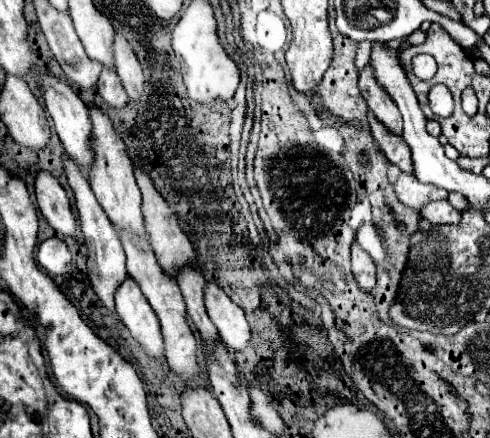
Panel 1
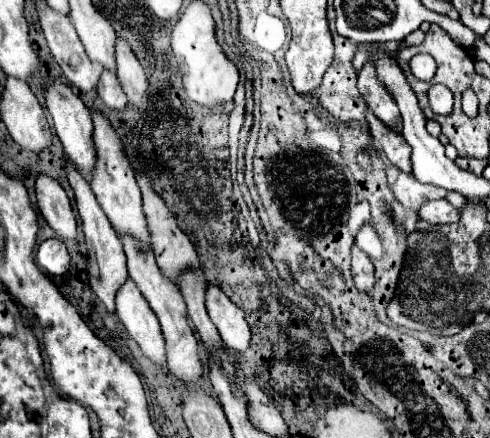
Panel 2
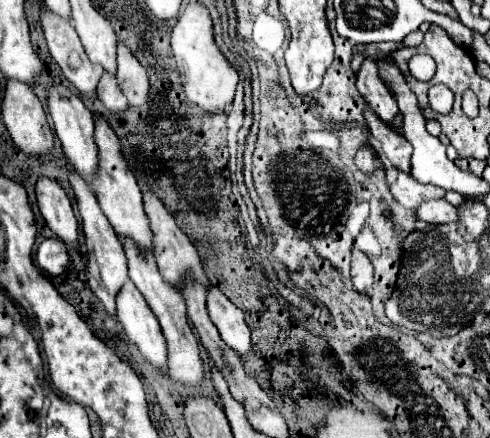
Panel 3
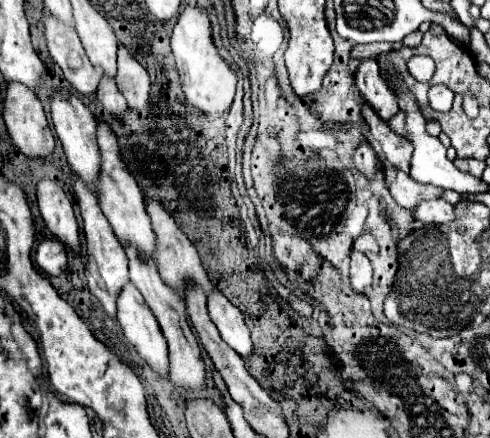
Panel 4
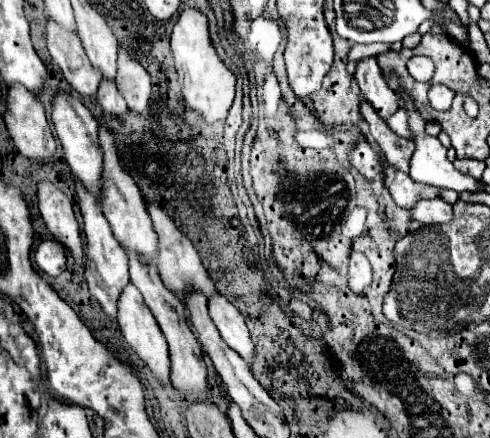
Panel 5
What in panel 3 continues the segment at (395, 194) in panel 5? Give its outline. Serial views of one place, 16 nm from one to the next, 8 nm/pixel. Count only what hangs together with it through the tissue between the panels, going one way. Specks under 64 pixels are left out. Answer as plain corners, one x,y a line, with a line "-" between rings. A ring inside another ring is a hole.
398,172
396,182
390,184
390,192
400,206
410,208
410,210
416,210
418,204
424,202
424,200
444,196
444,188
436,188
436,186
430,186
430,184
420,184
406,172

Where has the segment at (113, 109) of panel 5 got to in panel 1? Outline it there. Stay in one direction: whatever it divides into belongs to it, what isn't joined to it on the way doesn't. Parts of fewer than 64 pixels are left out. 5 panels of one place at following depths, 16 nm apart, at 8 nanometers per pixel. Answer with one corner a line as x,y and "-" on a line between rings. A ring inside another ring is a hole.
104,68
102,74
100,74
100,80
98,80
98,86
96,86
98,94
102,96
102,100
110,106
110,108
124,108
128,98
126,98
126,92
120,84
120,78
116,72

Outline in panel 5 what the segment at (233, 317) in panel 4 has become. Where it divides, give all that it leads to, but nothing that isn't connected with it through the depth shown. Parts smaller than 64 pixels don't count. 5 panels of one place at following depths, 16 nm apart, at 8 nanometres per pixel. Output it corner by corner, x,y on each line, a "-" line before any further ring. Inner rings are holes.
214,294
208,300
208,310
210,310
210,318
216,324
216,328
220,330
222,340
236,350
250,366
254,362
256,356
256,348
250,340
248,334
248,326
244,322
244,316
240,314
240,310
236,306
232,306
224,296

